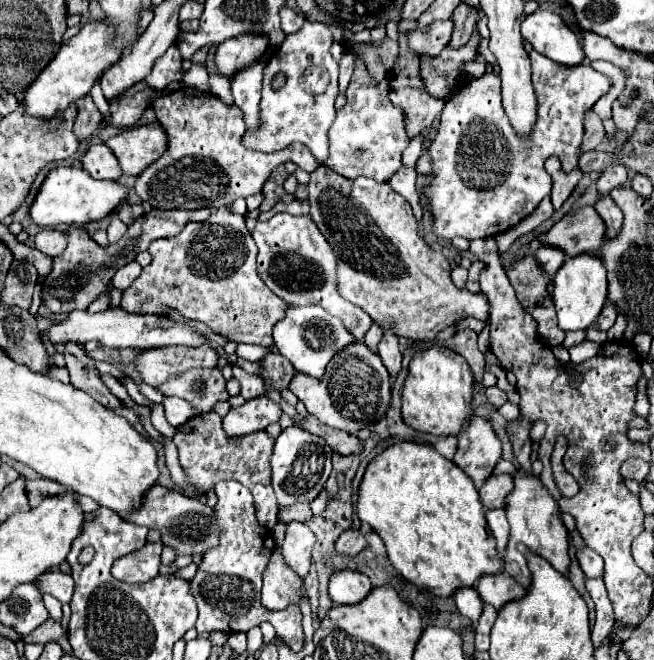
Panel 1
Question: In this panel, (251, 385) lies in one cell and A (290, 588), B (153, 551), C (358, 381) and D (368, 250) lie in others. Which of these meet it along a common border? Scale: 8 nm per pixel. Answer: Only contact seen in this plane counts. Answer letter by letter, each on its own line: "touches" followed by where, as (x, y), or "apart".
A: apart
B: apart
C: apart
D: apart

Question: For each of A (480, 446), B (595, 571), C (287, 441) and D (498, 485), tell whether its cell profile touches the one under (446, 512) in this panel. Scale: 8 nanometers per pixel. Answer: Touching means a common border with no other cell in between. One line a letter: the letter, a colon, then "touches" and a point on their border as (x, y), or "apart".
A: touches (463, 471)
B: apart
C: apart
D: touches (480, 502)

